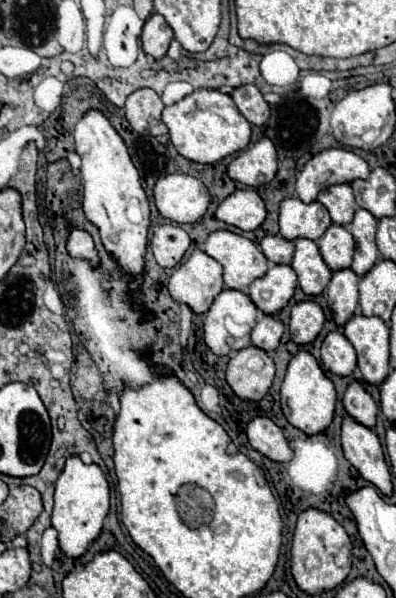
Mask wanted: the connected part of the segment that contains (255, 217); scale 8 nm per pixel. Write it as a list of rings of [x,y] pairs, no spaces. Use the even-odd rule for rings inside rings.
[[[237,189],[221,201],[217,219],[239,227],[241,231],[253,231],[265,221],[265,203],[255,189]]]

